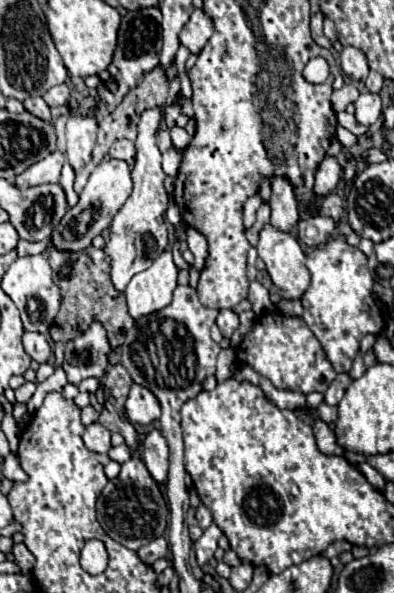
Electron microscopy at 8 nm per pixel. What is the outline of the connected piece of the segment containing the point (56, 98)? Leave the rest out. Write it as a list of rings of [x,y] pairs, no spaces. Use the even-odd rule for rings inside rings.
[[[60,84],[60,86],[50,88],[42,98],[50,108],[60,108],[68,102],[68,96],[70,96],[70,88],[66,84]]]

